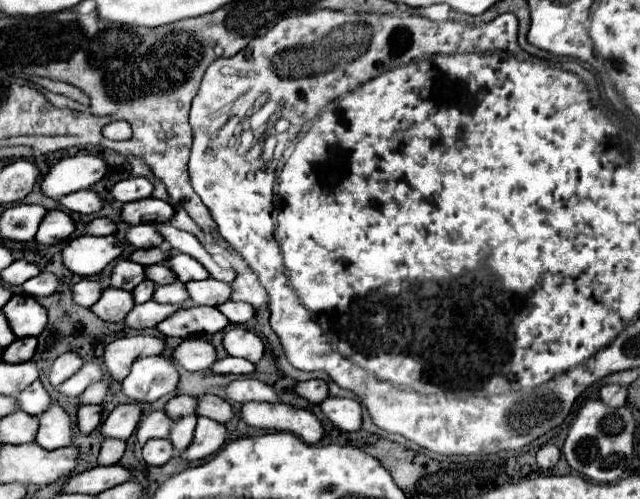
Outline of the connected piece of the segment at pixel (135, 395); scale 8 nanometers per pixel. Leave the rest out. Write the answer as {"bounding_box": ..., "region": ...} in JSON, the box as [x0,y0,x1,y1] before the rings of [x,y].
{"bounding_box":[122,355,178,403],"region":[[[162,355],[134,361],[130,375],[122,381],[122,393],[136,403],[152,403],[166,393],[176,391],[178,371]]]}

